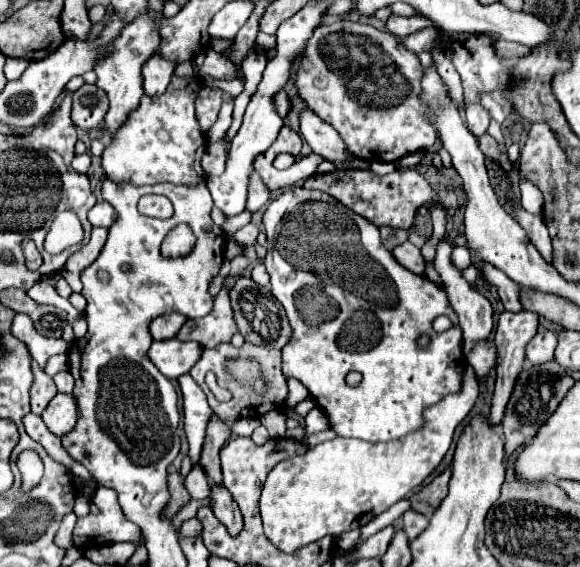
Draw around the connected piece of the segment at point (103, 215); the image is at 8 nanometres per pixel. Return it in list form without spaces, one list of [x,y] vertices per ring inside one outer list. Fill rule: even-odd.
[[[99,202],[97,206],[93,206],[93,210],[89,210],[89,222],[93,226],[111,228],[115,220],[117,220],[117,212],[113,210],[113,206],[109,202]]]

